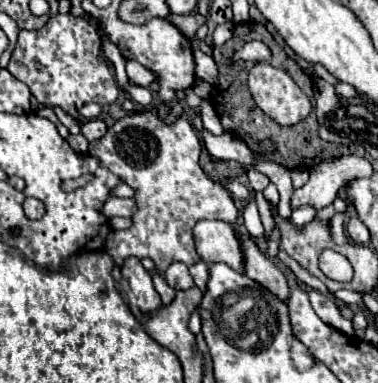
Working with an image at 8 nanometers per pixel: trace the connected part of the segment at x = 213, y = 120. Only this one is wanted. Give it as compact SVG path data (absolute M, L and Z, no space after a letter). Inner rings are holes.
M202 98L202 104L200 104L200 118L204 122L204 128L208 128L212 134L222 134L222 124L220 124L220 118L216 114L216 110L212 108L212 104L208 100Z

